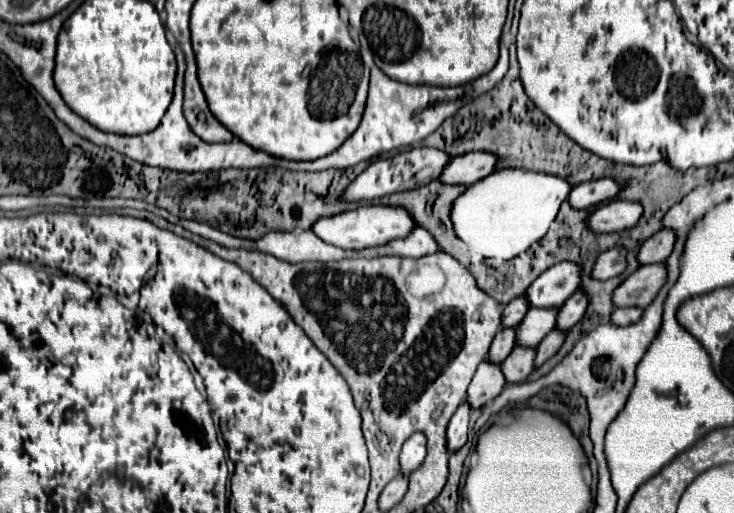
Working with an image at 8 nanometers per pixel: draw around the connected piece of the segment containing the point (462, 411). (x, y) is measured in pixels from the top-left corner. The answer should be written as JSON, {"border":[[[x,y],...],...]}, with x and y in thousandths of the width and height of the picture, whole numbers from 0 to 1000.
{"border":[[[631,786],[620,809],[614,813],[612,828],[609,828],[609,879],[620,883],[625,879],[634,864],[636,864],[636,828],[639,828],[639,805],[642,793],[636,793],[636,786]]]}

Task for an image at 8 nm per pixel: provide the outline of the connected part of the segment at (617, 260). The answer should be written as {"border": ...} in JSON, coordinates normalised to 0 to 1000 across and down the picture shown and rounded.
{"border":[[[832,485],[832,489],[824,489],[813,501],[805,540],[822,548],[822,544],[843,536],[849,528],[849,520],[851,520],[851,501],[841,485]]]}

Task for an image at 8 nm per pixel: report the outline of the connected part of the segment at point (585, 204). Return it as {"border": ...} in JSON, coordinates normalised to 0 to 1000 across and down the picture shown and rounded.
{"border":[[[835,349],[797,353],[797,357],[789,357],[778,368],[772,392],[781,407],[802,407],[808,400],[835,388],[841,372],[843,372],[843,361]]]}

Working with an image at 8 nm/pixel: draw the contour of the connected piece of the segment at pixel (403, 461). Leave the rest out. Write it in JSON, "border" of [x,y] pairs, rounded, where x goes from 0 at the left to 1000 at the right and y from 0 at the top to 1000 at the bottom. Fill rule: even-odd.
{"border":[[[565,844],[560,848],[552,864],[549,864],[549,875],[546,875],[546,887],[544,887],[544,906],[546,906],[546,926],[557,930],[568,910],[574,910],[576,895],[579,895],[579,848],[576,844]]]}

